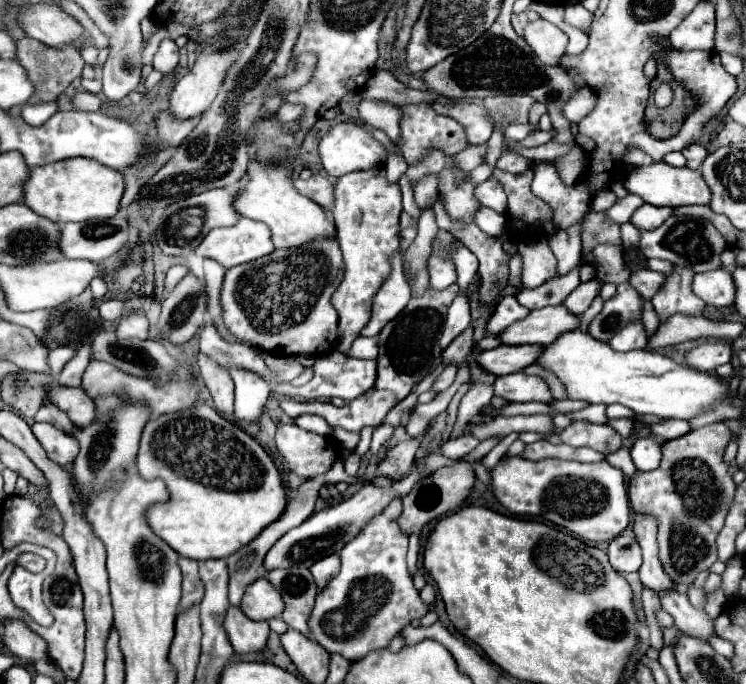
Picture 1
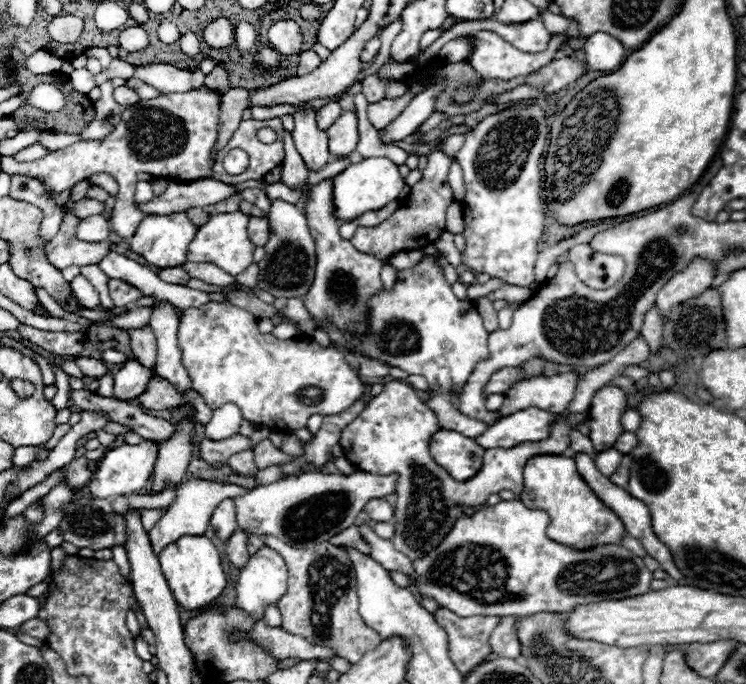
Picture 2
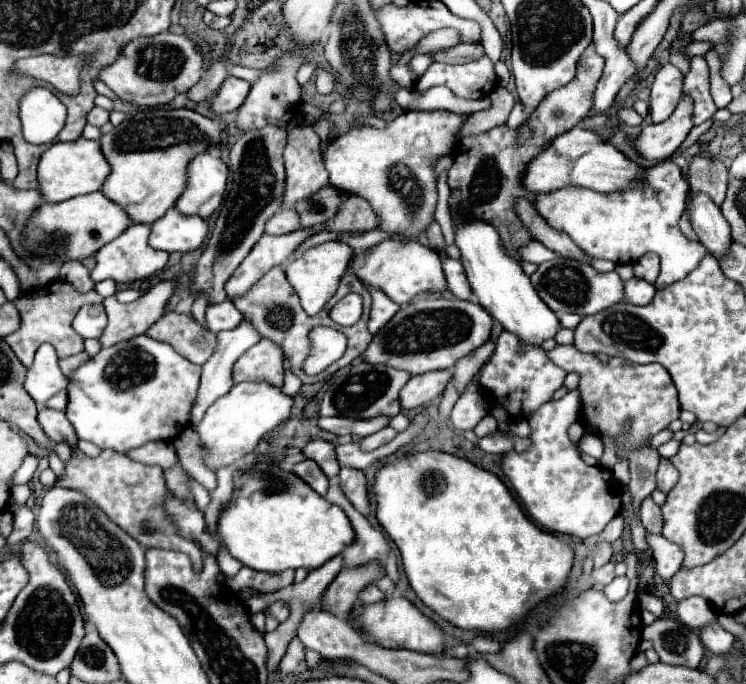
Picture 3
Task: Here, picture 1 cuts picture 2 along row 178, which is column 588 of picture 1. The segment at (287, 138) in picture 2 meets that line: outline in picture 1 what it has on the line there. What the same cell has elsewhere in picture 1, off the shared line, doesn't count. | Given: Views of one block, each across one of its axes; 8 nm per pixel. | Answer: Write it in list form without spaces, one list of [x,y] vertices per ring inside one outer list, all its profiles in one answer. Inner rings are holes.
[[[598,278],[588,280],[588,282],[582,282],[582,284],[566,298],[566,302],[562,302],[562,306],[566,306],[566,310],[570,310],[572,314],[582,316],[582,314],[588,310],[588,306],[592,304],[592,300],[594,300],[594,296],[598,294],[598,290],[600,290]]]

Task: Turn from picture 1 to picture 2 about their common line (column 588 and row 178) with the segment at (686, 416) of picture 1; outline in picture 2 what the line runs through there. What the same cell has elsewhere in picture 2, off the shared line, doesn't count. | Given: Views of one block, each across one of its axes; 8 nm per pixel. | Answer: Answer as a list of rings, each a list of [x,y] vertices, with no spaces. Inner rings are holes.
[[[364,158],[358,164],[350,164],[334,178],[334,200],[338,220],[354,220],[368,210],[378,210],[396,200],[404,188],[404,178],[398,166],[388,158]]]

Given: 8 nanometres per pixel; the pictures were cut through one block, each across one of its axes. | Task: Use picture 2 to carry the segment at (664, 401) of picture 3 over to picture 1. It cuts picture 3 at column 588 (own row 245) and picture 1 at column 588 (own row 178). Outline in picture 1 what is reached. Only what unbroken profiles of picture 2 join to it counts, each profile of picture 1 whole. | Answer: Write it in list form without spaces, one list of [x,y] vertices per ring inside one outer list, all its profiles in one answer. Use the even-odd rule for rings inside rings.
[[[572,420],[570,426],[558,432],[560,442],[570,446],[588,446],[602,454],[612,454],[622,448],[622,436],[608,424],[594,424],[586,420]]]

